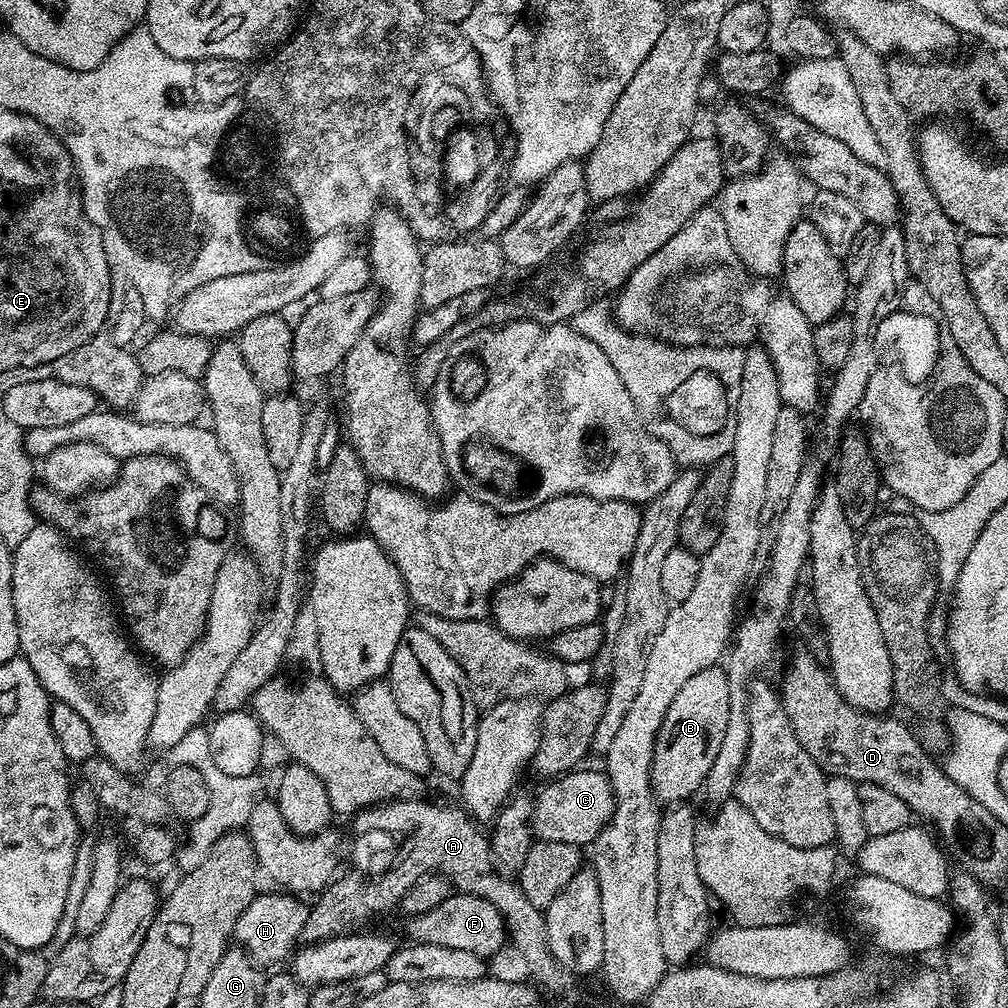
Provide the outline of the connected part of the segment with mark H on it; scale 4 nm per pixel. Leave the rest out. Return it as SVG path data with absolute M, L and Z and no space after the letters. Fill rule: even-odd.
M282 890L260 892L251 900L250 906L242 912L242 917L235 923L233 937L248 953L253 963L266 968L285 960L293 953L295 943L299 941L300 930L308 916L309 905L304 904L297 895Z

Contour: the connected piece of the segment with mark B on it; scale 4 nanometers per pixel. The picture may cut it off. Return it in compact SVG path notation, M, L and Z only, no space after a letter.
M720 666L698 670L698 674L692 675L682 690L678 690L674 702L670 702L670 710L666 710L654 742L652 791L661 805L683 805L703 789L706 774L710 774L710 766L714 766L714 758L718 758L722 738L726 738L726 722L730 722L727 671Z

